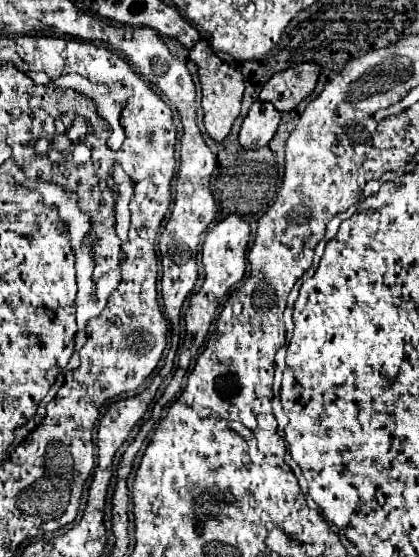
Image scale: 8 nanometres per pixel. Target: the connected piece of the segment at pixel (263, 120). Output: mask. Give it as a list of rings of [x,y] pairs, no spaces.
[[[254,101],[246,119],[242,121],[238,141],[244,149],[258,149],[268,145],[274,137],[280,123],[280,113],[274,109],[272,103]]]

